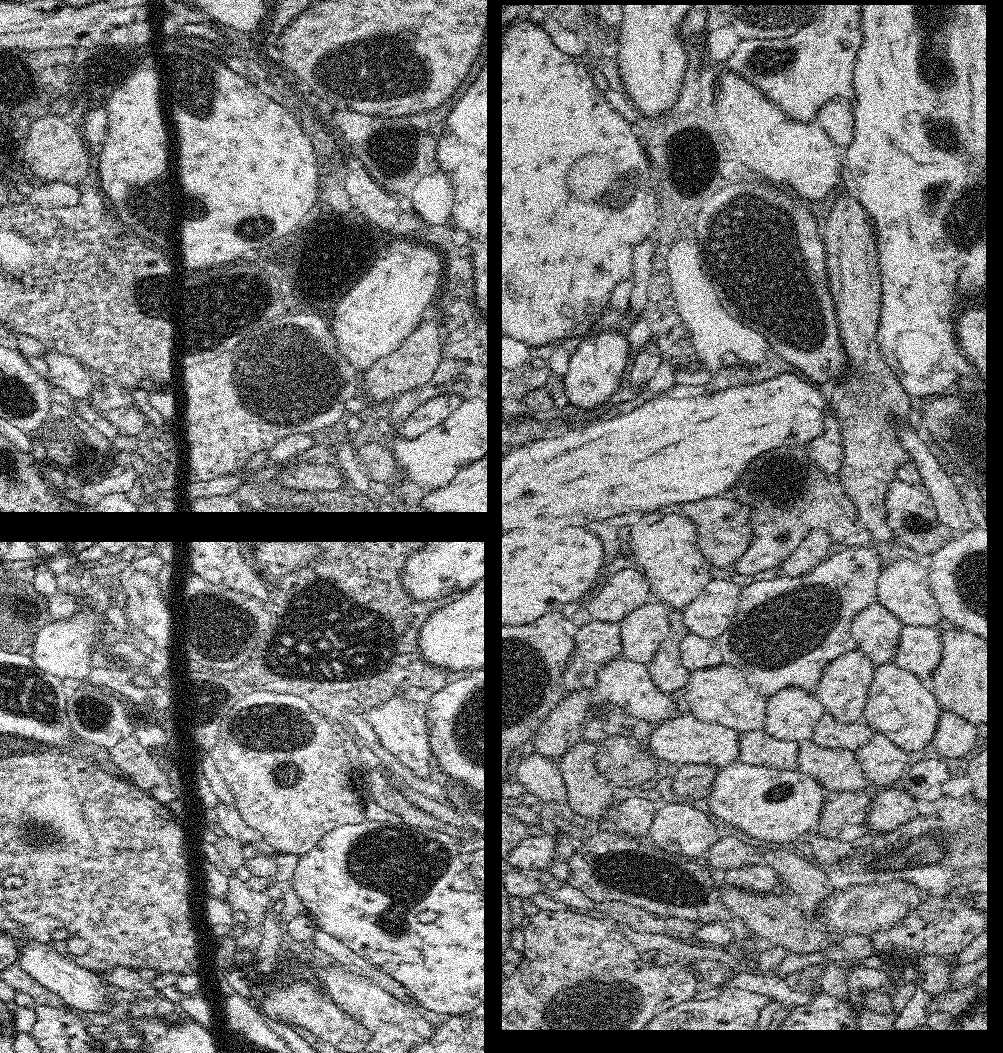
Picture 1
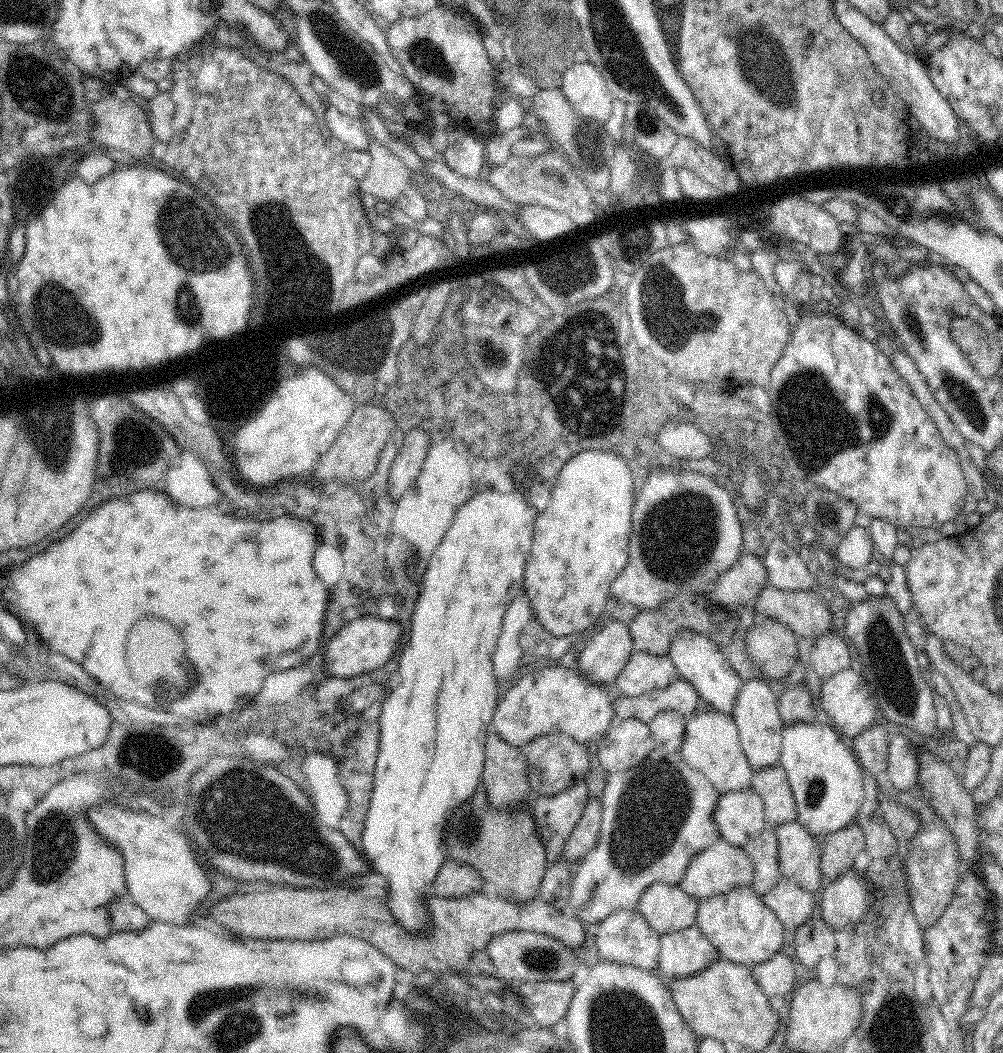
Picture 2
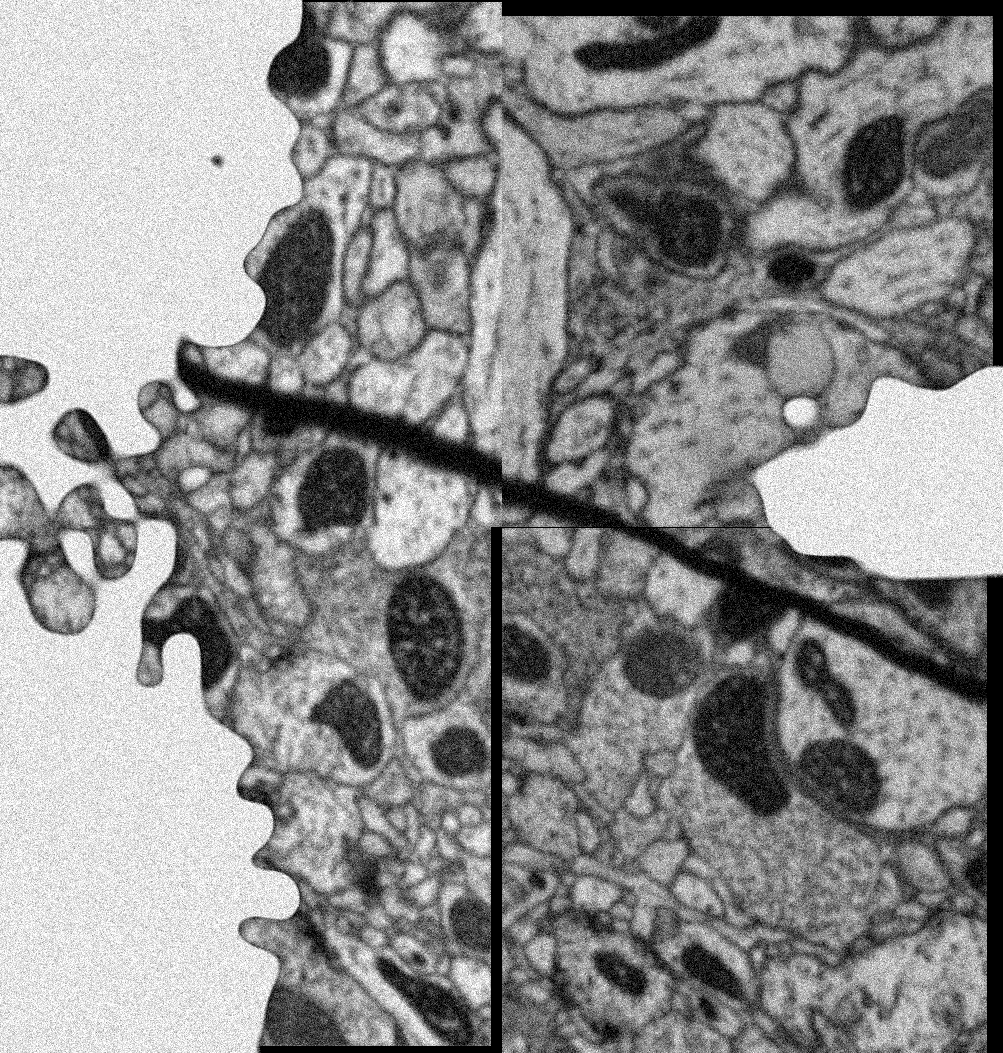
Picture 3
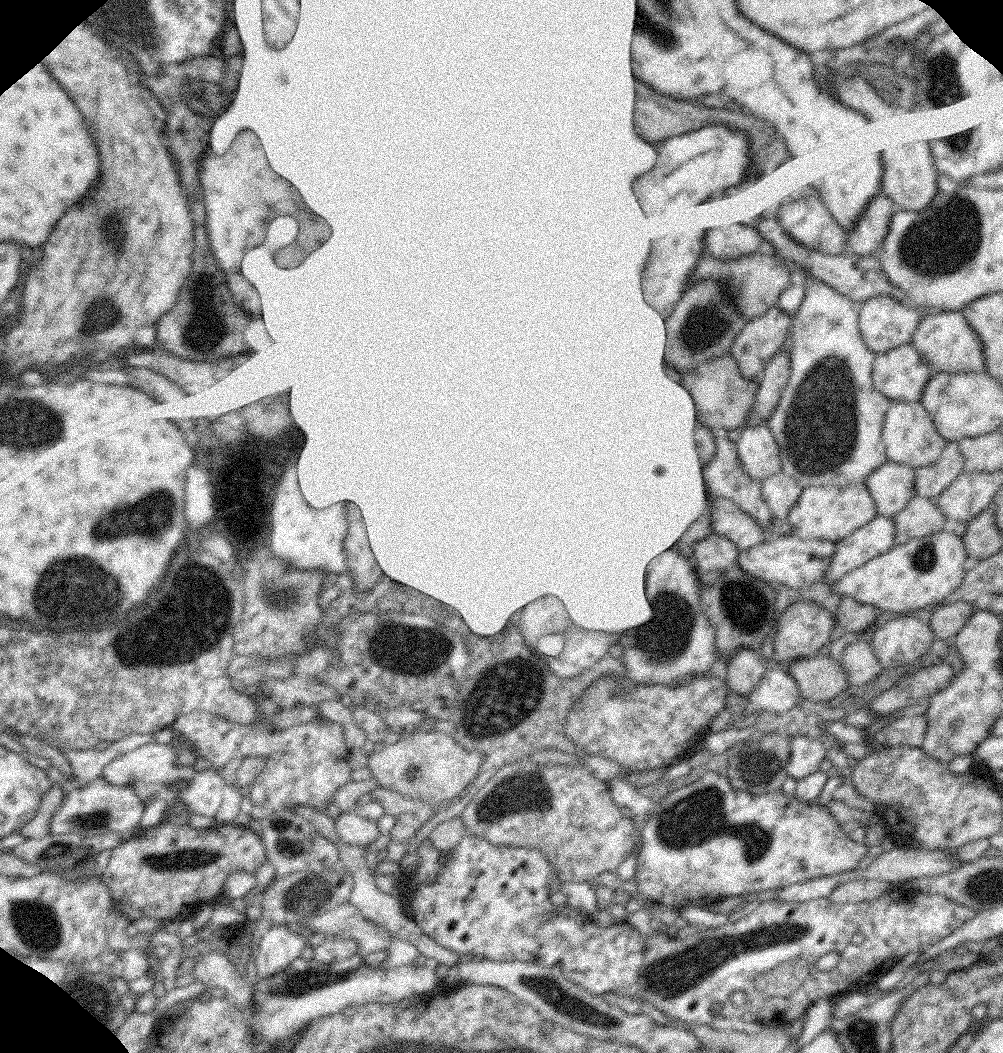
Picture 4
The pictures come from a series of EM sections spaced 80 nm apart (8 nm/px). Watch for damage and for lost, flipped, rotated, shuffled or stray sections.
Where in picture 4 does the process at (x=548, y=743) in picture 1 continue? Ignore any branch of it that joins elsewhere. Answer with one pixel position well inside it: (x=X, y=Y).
(x=746, y=671)

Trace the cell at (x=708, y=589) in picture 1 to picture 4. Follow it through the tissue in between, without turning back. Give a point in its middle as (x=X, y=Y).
(x=760, y=457)

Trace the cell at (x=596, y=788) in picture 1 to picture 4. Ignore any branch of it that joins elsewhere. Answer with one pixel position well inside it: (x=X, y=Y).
(x=821, y=679)

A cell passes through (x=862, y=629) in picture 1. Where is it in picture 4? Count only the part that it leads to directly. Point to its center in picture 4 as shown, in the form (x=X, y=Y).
(x=901, y=375)

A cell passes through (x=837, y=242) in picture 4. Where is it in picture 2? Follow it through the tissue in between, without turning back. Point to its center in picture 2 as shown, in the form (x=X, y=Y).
(x=525, y=956)

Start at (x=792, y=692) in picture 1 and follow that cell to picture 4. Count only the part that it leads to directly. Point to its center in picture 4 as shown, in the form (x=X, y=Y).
(x=892, y=487)

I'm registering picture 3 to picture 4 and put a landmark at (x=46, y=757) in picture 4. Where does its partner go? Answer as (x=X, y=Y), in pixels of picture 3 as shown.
(x=777, y=934)

